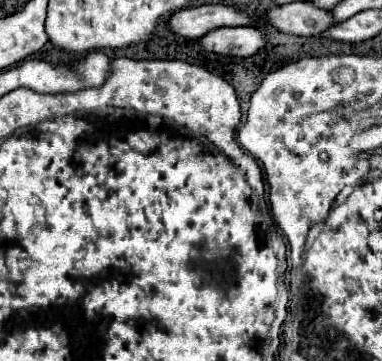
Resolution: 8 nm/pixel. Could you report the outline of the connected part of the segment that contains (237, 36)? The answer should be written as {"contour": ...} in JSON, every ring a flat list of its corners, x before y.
{"contour":[[251,26,239,28,217,28,201,38,201,44,209,52,229,56,253,56,265,46,265,32]]}

